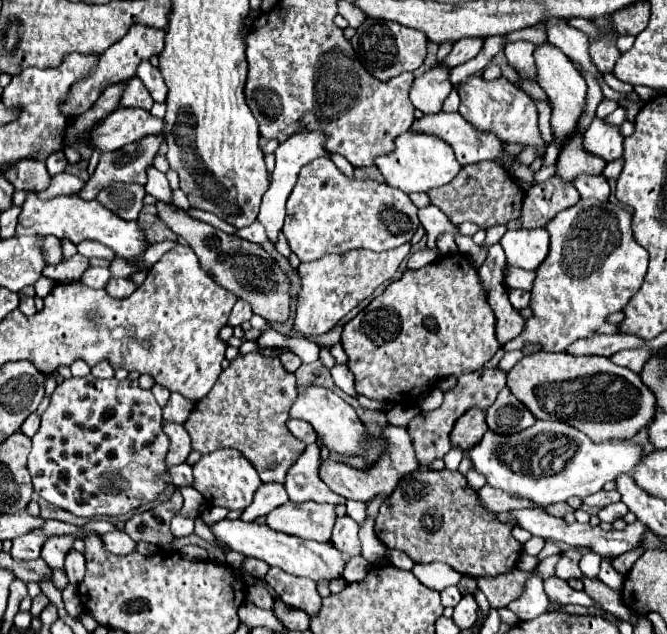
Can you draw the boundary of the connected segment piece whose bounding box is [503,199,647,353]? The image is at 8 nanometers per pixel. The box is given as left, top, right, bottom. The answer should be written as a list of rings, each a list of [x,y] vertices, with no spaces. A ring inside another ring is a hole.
[[[579,199],[573,207],[567,211],[557,213],[549,225],[547,231],[551,235],[551,247],[545,263],[537,269],[537,277],[531,291],[531,309],[533,317],[527,319],[525,331],[503,345],[503,351],[515,351],[521,349],[525,343],[539,343],[543,351],[563,351],[569,343],[589,337],[597,331],[601,323],[605,323],[605,317],[621,311],[629,299],[637,293],[637,289],[643,283],[643,277],[647,273],[647,251],[637,245],[631,233],[631,215],[613,203],[607,201],[593,201],[593,199]]]

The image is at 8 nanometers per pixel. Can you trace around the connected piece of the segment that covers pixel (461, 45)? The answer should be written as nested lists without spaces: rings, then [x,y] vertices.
[[[469,37],[469,39],[459,39],[455,45],[453,45],[453,51],[447,55],[447,59],[443,61],[445,65],[449,67],[457,67],[469,59],[473,59],[475,51],[481,47],[481,39],[477,37]]]

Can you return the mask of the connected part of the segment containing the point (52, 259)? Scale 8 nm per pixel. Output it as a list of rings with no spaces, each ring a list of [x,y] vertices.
[[[49,235],[41,245],[45,245],[45,259],[49,261],[49,265],[61,263],[61,241],[57,237]]]

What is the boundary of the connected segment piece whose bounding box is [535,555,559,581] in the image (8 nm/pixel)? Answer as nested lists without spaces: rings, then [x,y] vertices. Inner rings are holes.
[[[553,555],[553,557],[543,559],[543,561],[537,565],[535,575],[537,575],[537,577],[541,577],[543,581],[547,581],[547,577],[555,573],[555,565],[557,565],[557,561],[559,561],[559,555]]]

